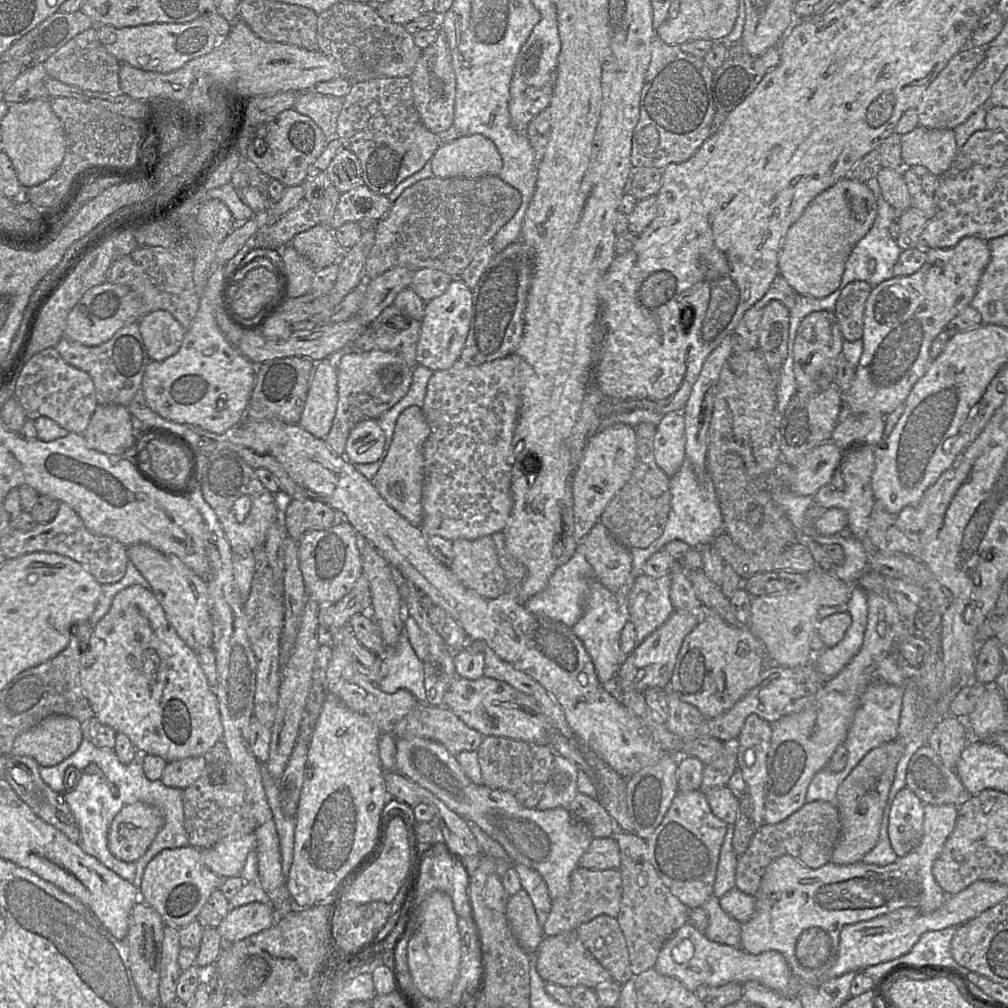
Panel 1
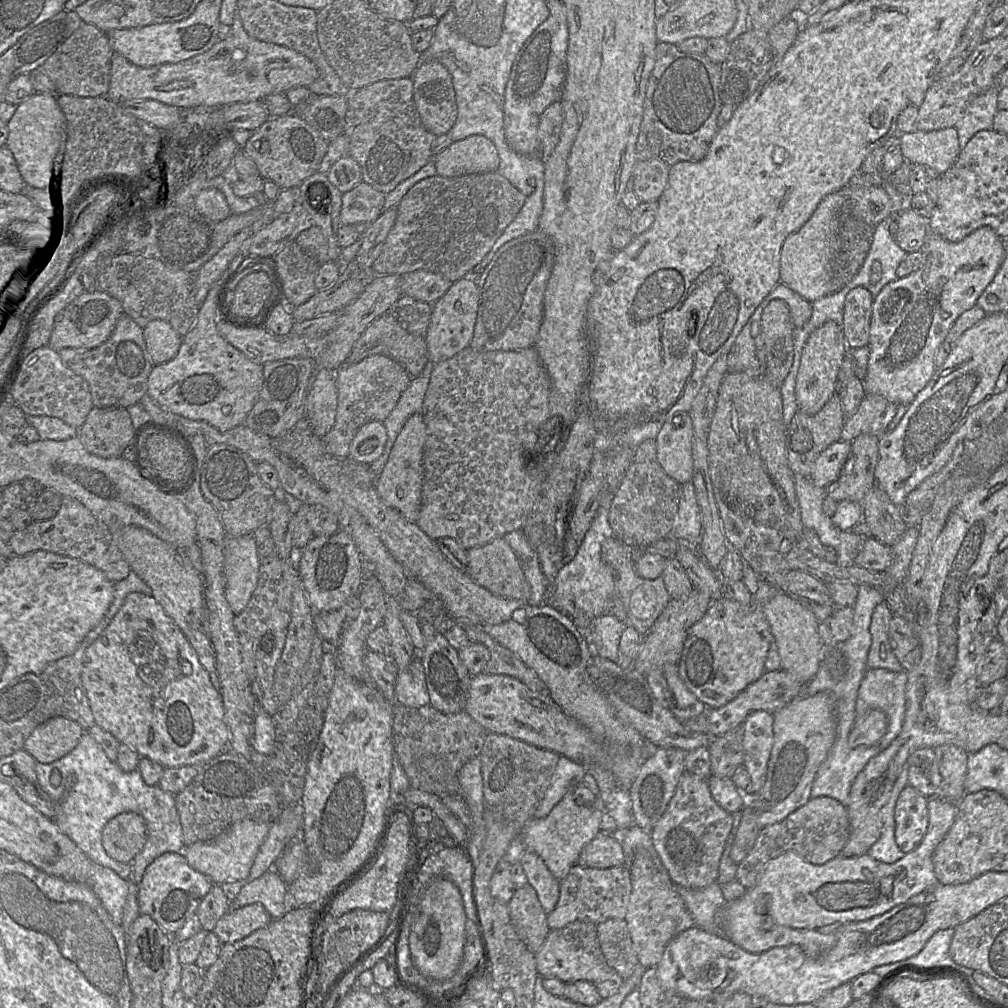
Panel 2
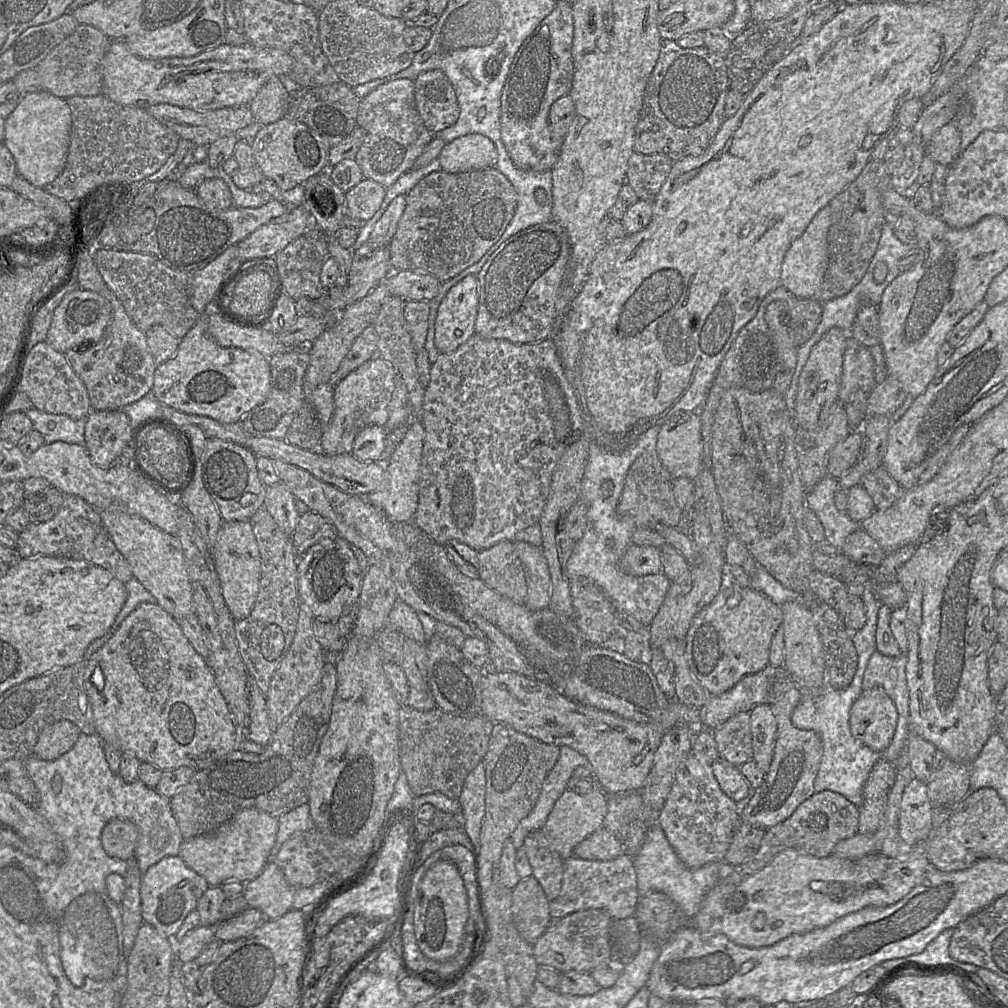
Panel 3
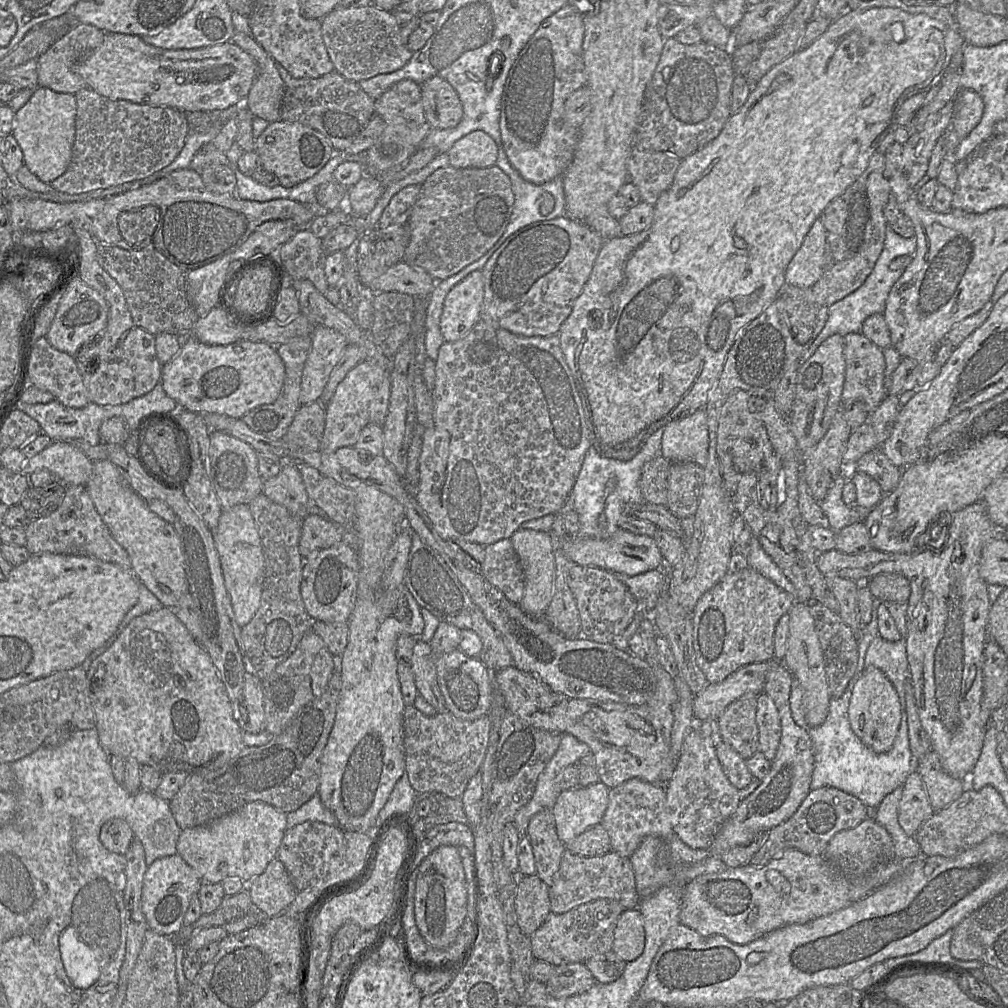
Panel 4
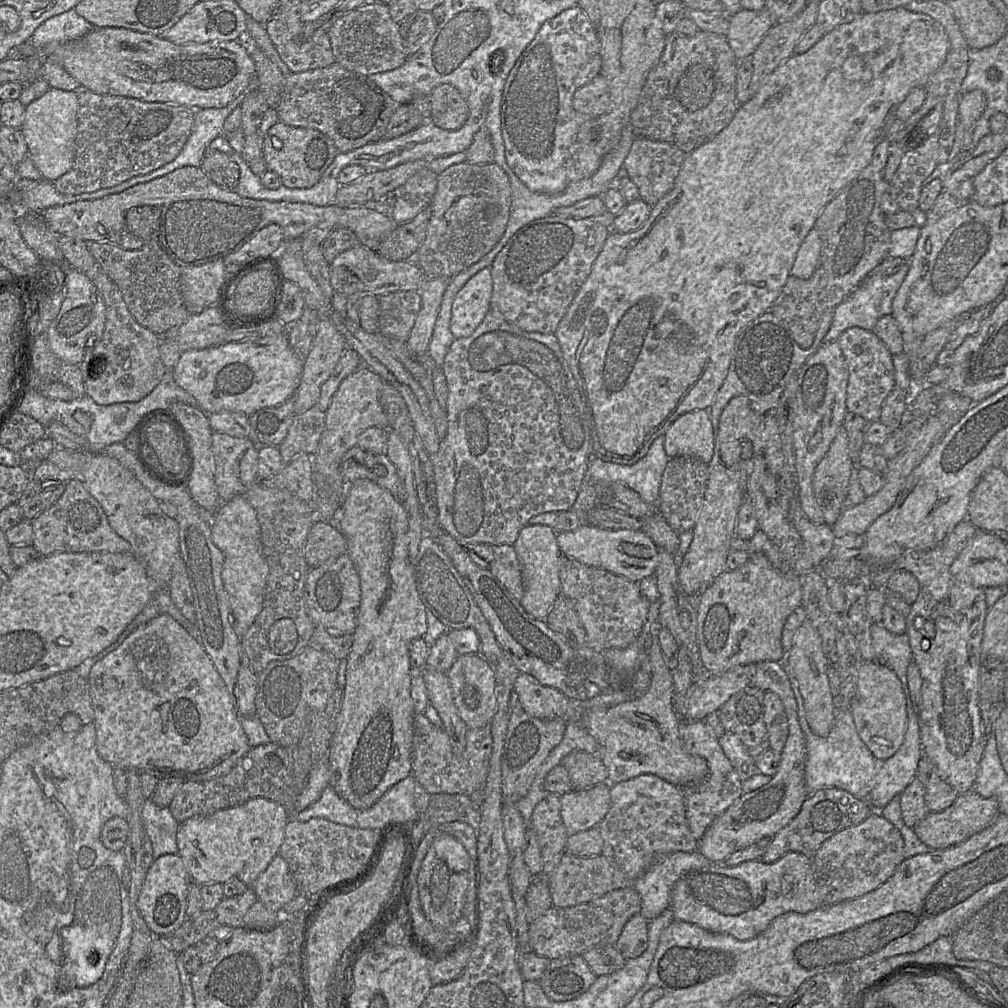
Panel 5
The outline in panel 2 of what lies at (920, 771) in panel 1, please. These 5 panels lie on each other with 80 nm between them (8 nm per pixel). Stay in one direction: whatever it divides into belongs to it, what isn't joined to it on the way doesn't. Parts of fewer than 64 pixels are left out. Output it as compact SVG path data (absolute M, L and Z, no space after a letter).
M917 748L909 755L907 765L908 785L927 798L934 797L942 781L934 750Z

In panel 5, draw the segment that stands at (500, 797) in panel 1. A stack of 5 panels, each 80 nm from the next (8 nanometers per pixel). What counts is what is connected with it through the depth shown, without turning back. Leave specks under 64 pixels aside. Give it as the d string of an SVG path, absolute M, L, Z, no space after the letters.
M605 781L589 789L571 790L561 795L561 817L569 836L600 824L610 808L610 787Z

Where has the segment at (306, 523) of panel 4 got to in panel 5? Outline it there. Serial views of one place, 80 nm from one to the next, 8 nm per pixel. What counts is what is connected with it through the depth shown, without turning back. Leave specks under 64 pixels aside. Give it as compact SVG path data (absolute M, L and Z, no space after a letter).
M317 521L311 526L305 545L305 560L310 569L344 553L347 553L347 542L336 525Z

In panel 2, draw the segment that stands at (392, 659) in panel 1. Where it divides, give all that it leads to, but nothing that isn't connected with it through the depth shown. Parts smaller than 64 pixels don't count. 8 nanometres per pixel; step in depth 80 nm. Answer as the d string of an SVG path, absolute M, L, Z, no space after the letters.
M418 654L406 669L398 671L395 694L397 704L406 707L430 705L424 667Z

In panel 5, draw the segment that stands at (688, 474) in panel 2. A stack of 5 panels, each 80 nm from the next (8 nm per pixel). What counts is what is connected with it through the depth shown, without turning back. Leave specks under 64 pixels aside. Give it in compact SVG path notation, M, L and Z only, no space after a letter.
M709 411L687 412L668 428L664 448L669 458L678 456L699 458L709 463L713 456L714 436Z

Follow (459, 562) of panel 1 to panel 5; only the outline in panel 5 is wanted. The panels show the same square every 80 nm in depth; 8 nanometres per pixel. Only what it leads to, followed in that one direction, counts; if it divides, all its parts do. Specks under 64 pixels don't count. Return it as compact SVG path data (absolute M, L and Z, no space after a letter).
M499 545L493 547L494 558L489 571L505 586L508 592L518 601L523 598L521 566L514 546Z

